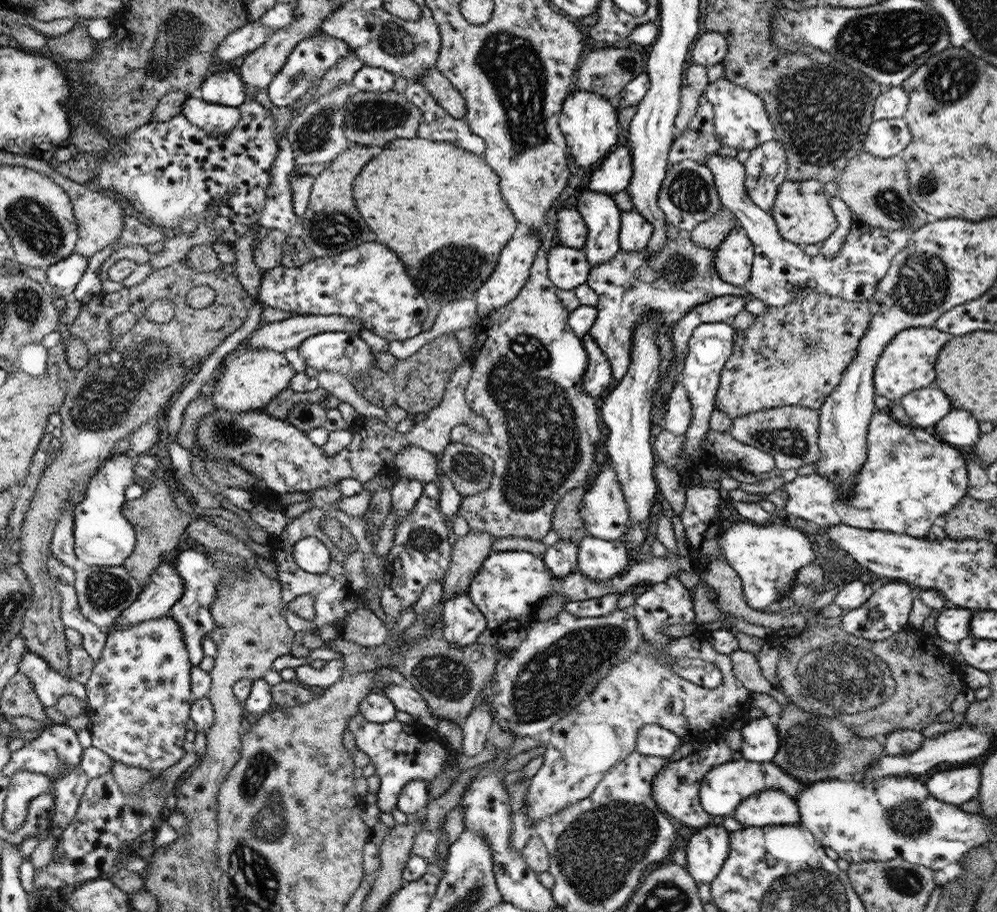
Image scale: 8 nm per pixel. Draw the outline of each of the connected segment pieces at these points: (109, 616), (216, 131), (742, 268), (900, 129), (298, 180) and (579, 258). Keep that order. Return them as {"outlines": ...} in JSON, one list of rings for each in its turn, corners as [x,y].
{"outlines":[[[[88,566],[85,570],[75,572],[75,587],[78,610],[86,620],[100,628],[111,627],[122,612],[126,611],[139,595],[142,586],[131,573],[120,566]]],[[[197,93],[186,97],[182,114],[212,137],[231,131],[240,120],[236,107],[210,104]]],[[[736,225],[715,252],[718,277],[736,287],[746,287],[751,278],[754,248],[746,234],[742,225]]],[[[903,117],[888,120],[873,120],[864,139],[863,151],[890,158],[901,154],[910,144],[912,135]]],[[[329,163],[302,165],[291,172],[289,183],[293,194],[293,209],[299,218],[306,212],[315,178],[327,166]]],[[[560,244],[547,254],[547,270],[558,290],[574,291],[588,281],[591,267],[582,249]]]]}

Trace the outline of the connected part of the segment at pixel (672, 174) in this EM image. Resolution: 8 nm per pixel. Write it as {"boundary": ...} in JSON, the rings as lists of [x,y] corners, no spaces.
{"boundary":[[[684,159],[668,167],[661,192],[659,207],[665,212],[667,220],[682,232],[691,232],[701,222],[715,216],[722,204],[717,193],[717,186],[710,169],[697,160]]]}

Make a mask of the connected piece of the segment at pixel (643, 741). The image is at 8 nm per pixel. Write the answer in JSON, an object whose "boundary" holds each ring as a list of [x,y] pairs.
{"boundary":[[[645,725],[636,735],[635,751],[643,756],[656,756],[668,760],[685,741],[658,725]]]}

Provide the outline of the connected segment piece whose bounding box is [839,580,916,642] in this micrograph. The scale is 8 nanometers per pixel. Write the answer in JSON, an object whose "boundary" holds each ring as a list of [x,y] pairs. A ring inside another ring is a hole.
{"boundary":[[[881,580],[874,585],[871,597],[860,608],[846,612],[839,626],[842,627],[842,630],[857,636],[858,639],[866,639],[870,642],[886,640],[900,632],[900,629],[904,626],[907,626],[906,621],[908,620],[910,610],[912,610],[915,594],[916,590],[913,590],[904,581],[889,583],[886,580]],[[870,610],[877,610],[881,614],[879,620],[874,621],[868,618],[868,611]]]}

